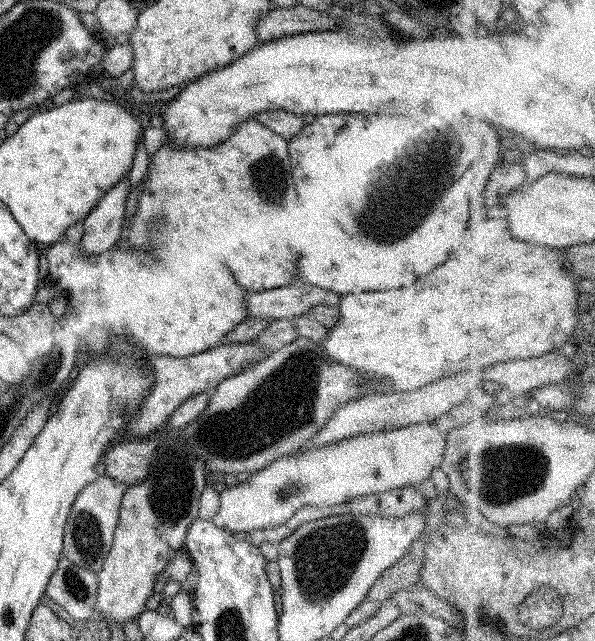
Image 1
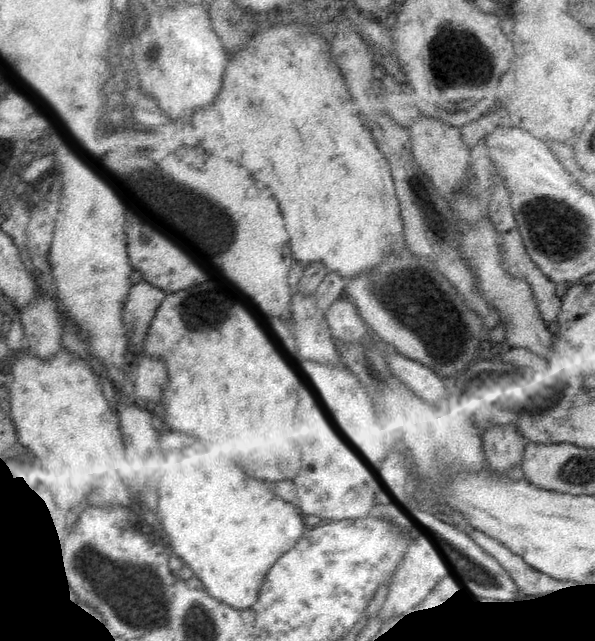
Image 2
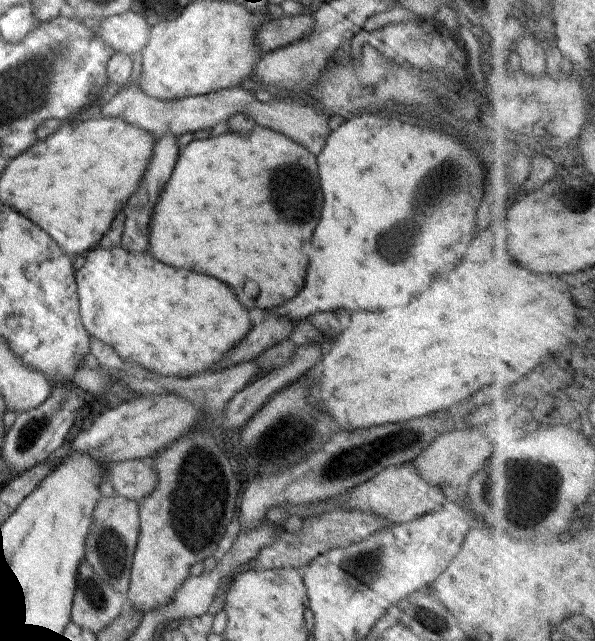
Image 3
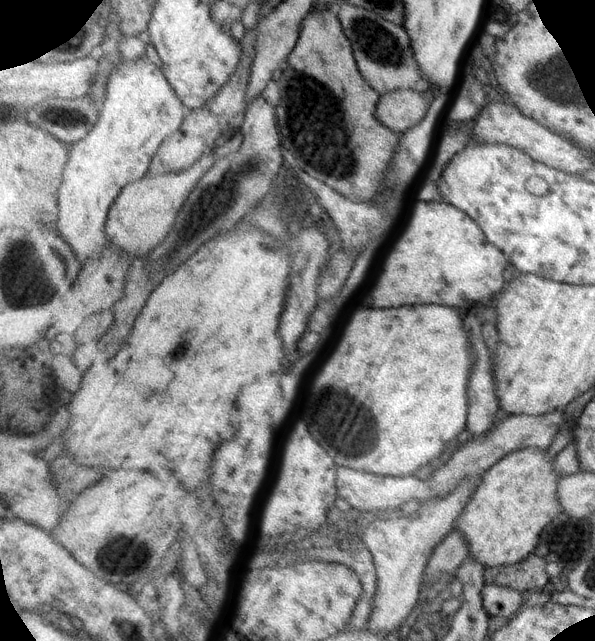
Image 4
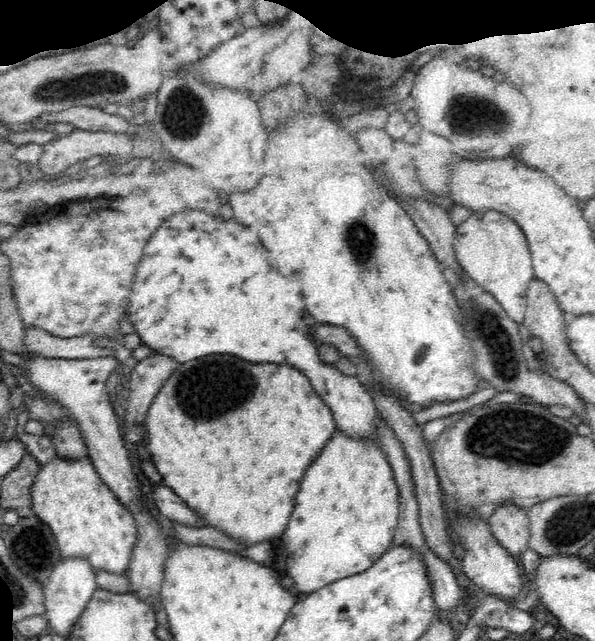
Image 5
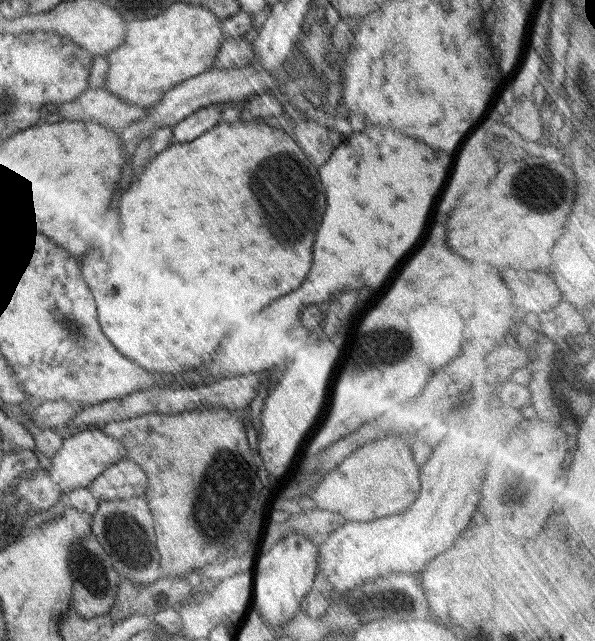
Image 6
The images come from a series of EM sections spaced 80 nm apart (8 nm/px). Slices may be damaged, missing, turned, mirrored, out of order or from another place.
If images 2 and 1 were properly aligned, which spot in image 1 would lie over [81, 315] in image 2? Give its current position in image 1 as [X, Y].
[277, 59]

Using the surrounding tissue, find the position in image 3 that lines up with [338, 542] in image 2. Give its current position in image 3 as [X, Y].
[55, 290]

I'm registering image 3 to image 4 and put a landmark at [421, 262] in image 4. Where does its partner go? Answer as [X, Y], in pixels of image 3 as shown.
[145, 300]

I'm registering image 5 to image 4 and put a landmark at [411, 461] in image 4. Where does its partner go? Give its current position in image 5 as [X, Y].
[156, 430]

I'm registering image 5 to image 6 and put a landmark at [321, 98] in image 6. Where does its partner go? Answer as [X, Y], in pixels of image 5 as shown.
[114, 367]

